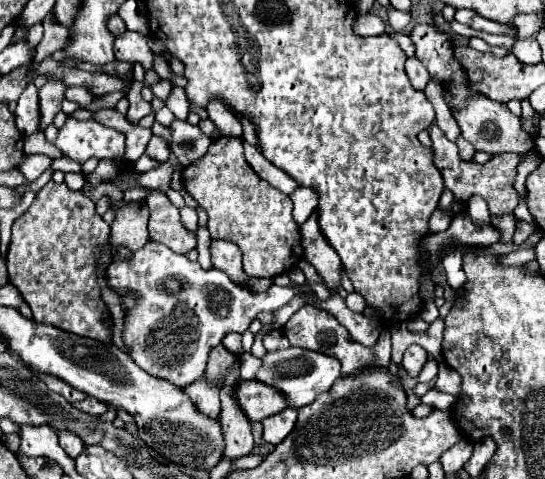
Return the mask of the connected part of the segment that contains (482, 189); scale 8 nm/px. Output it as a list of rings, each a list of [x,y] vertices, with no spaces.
[[[432,124],[430,126],[430,138],[432,138],[432,152],[434,152],[434,166],[440,170],[444,178],[444,186],[454,192],[456,198],[462,202],[468,202],[474,194],[480,194],[488,206],[490,214],[512,214],[518,206],[518,192],[514,190],[514,178],[516,178],[516,166],[522,156],[518,154],[496,154],[488,164],[476,164],[476,162],[462,162],[458,156],[458,146],[444,138],[442,130]]]

